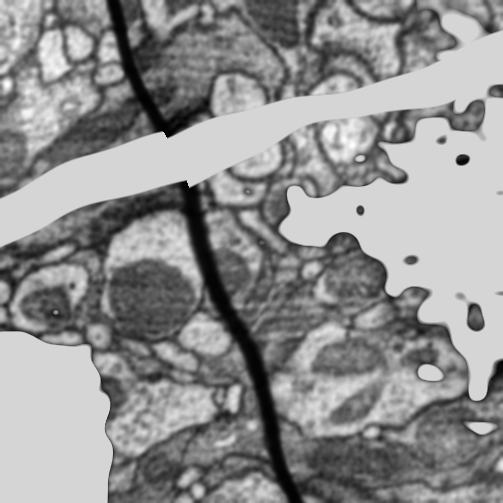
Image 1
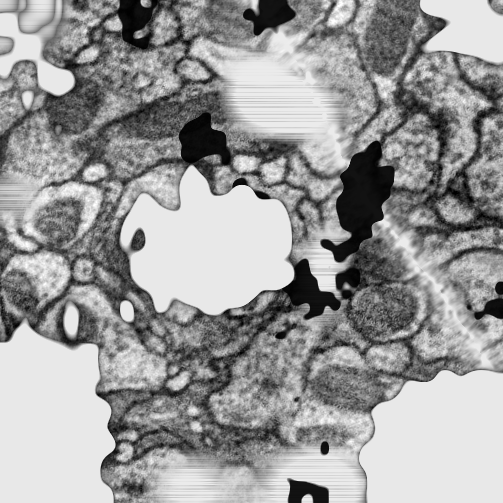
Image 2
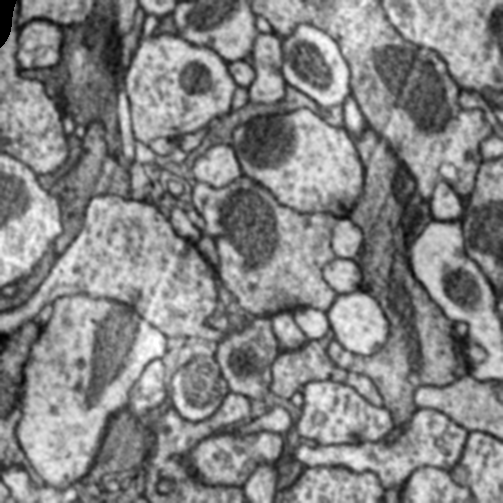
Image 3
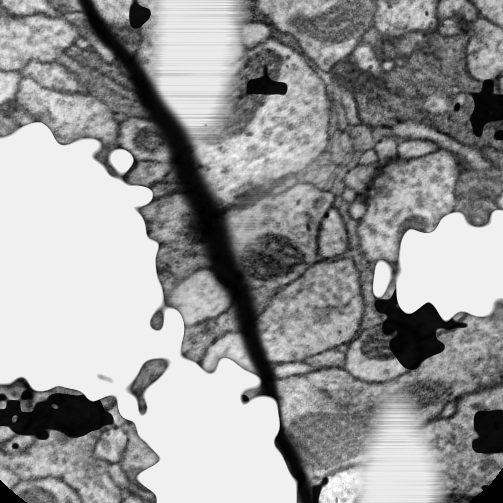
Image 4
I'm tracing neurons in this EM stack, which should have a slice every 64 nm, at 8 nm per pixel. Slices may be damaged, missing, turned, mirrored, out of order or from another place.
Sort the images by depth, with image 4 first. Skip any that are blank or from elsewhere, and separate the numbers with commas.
4, 3, 2, 1

